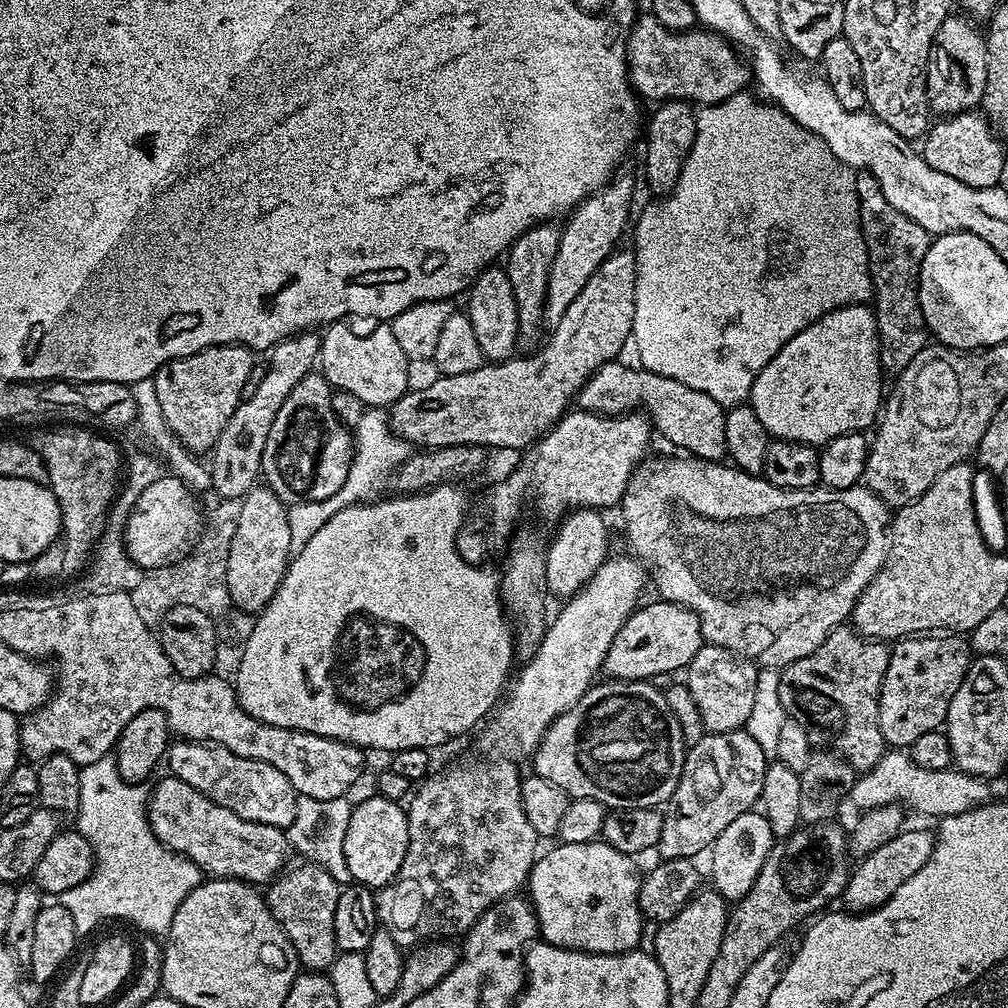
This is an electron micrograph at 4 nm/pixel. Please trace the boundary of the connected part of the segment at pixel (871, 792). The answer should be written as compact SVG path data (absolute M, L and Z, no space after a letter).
M904 750L885 751L882 759L869 768L857 779L855 786L850 789L850 800L860 807L860 810L881 808L887 804L913 808L924 816L943 818L962 814L966 810L976 808L979 804L987 804L993 799L992 787L989 781L981 776L971 776L959 770L925 770L913 762L911 756Z

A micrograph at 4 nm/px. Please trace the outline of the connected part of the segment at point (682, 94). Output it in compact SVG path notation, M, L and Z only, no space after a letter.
M640 14L628 35L628 78L645 101L687 100L700 106L717 104L749 87L750 68L745 61L744 64L740 61L739 55L741 53L716 32L671 32L659 24L655 16Z

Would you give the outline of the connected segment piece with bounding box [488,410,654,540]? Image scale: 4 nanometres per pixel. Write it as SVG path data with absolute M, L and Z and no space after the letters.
M569 410L560 417L559 422L545 432L535 444L523 453L524 461L508 476L505 484L496 484L488 492L488 508L492 513L488 516L488 524L492 527L492 536L496 540L511 537L516 519L520 516L520 503L523 500L540 500L540 512L544 516L560 518L569 510L590 508L593 510L615 509L632 470L645 459L648 439L654 436L652 421L643 411L626 412L623 416L602 416L583 410Z

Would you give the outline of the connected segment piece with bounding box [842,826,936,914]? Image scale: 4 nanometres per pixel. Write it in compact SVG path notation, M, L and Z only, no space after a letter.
M905 827L890 842L878 846L878 850L868 853L859 861L860 864L851 869L848 884L844 887L842 904L849 913L859 914L880 908L902 886L902 882L910 882L926 862L930 862L930 854L936 845L936 836L924 828Z

